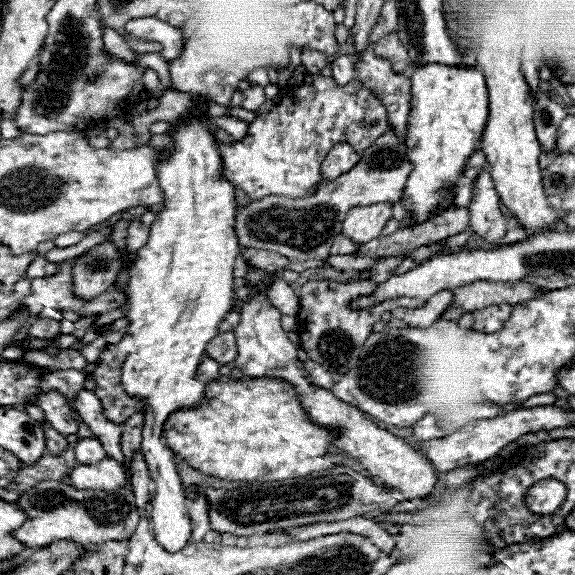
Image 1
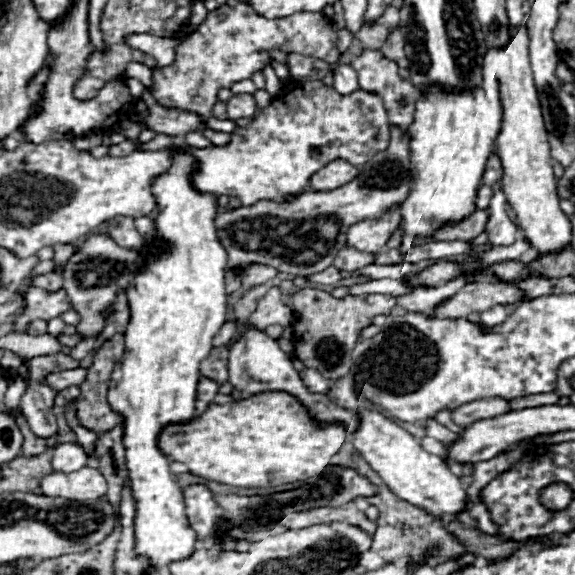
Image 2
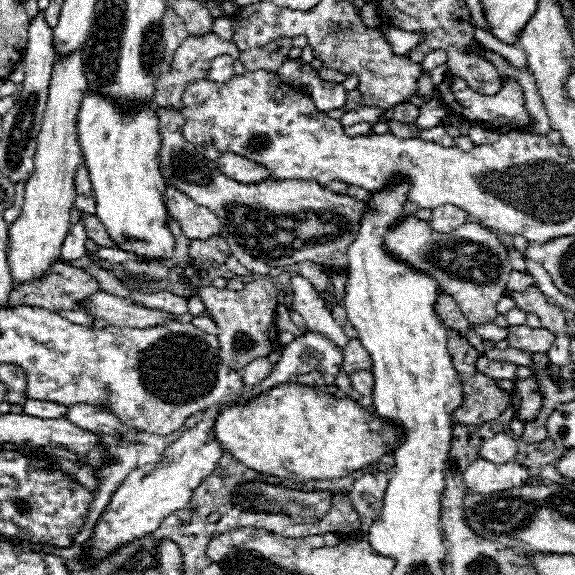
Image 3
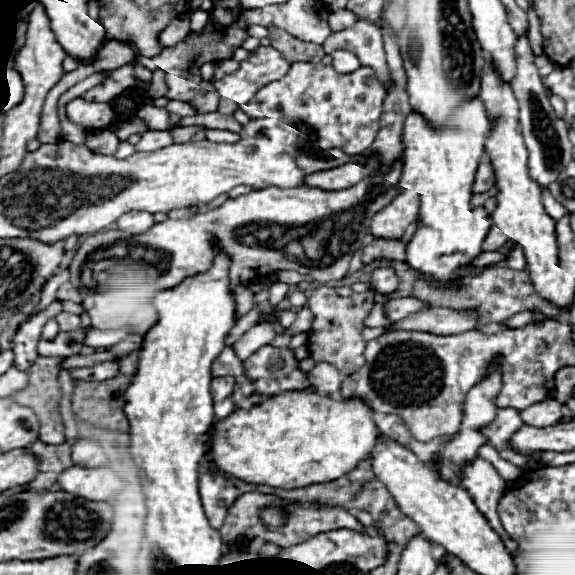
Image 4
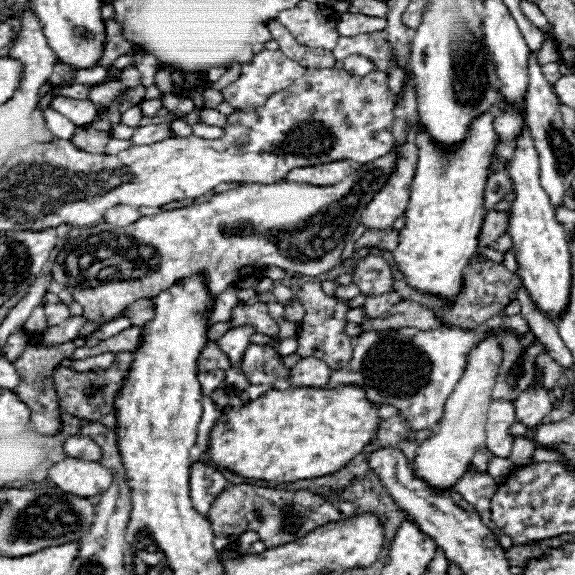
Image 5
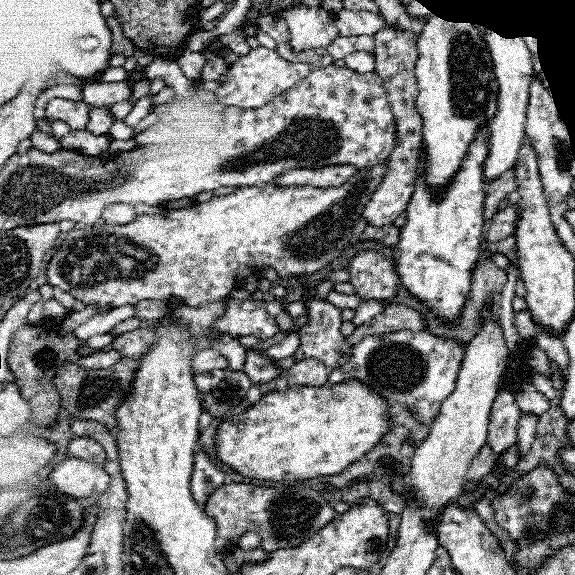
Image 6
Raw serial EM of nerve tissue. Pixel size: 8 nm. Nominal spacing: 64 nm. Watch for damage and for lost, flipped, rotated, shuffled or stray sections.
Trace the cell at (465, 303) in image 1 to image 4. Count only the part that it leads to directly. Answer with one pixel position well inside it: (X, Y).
(431, 321)

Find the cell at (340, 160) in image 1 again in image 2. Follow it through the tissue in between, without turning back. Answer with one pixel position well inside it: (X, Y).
(339, 173)

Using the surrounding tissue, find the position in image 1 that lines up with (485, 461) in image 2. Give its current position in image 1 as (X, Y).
(477, 463)

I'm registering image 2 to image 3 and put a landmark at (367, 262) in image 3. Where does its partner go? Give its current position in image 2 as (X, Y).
(202, 271)

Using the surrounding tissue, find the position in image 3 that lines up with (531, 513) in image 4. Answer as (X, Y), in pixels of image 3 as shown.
(54, 507)

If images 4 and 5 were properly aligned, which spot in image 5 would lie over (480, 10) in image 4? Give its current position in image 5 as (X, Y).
(491, 16)

